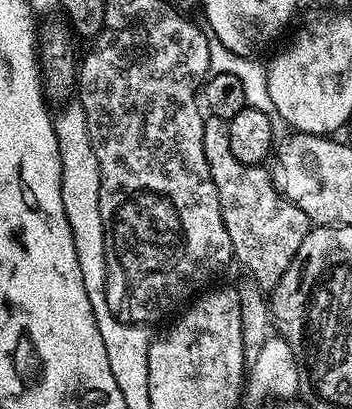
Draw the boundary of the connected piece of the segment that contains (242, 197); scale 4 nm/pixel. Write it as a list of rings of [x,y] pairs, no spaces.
[[[207,114],[202,128],[204,161],[208,161],[208,169],[220,197],[224,229],[228,229],[233,258],[237,262],[239,259],[251,271],[249,274],[260,288],[272,289],[280,281],[284,269],[292,265],[292,257],[296,257],[304,237],[308,237],[312,230],[310,219],[291,199],[278,192],[271,172],[265,166],[244,165],[232,157],[227,120]]]

